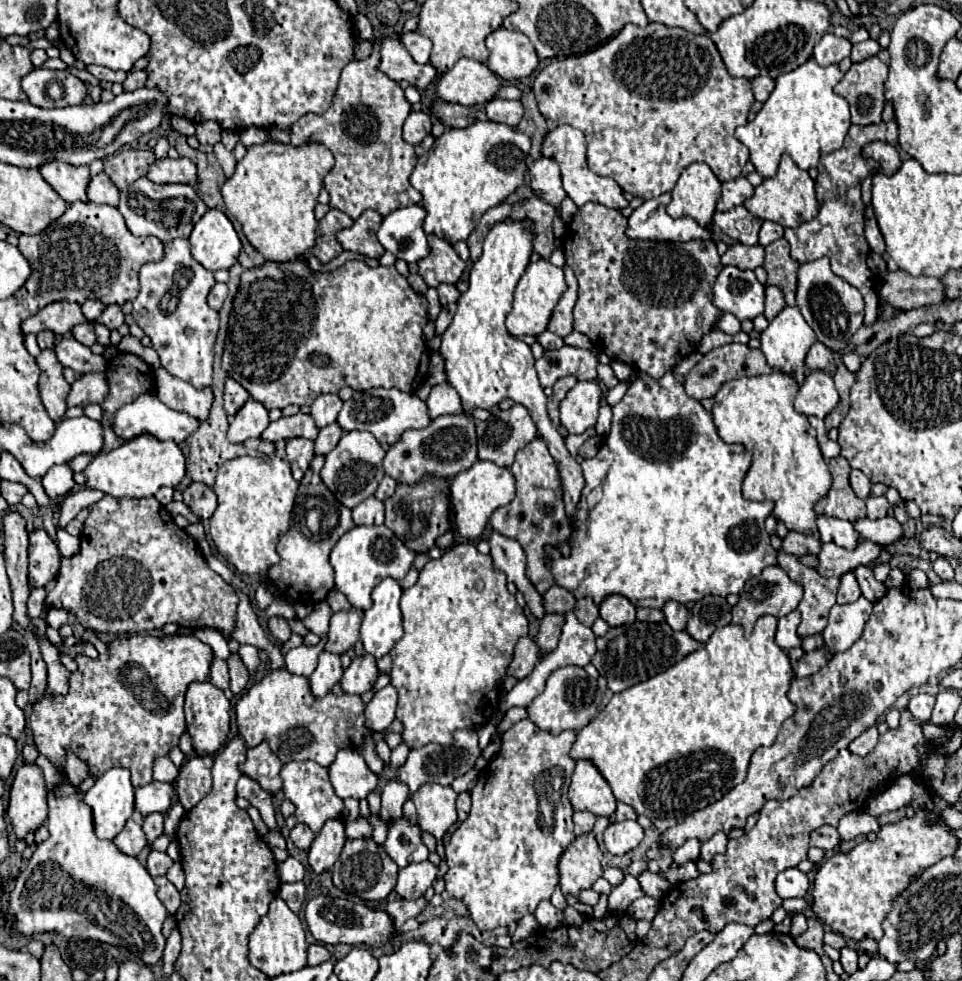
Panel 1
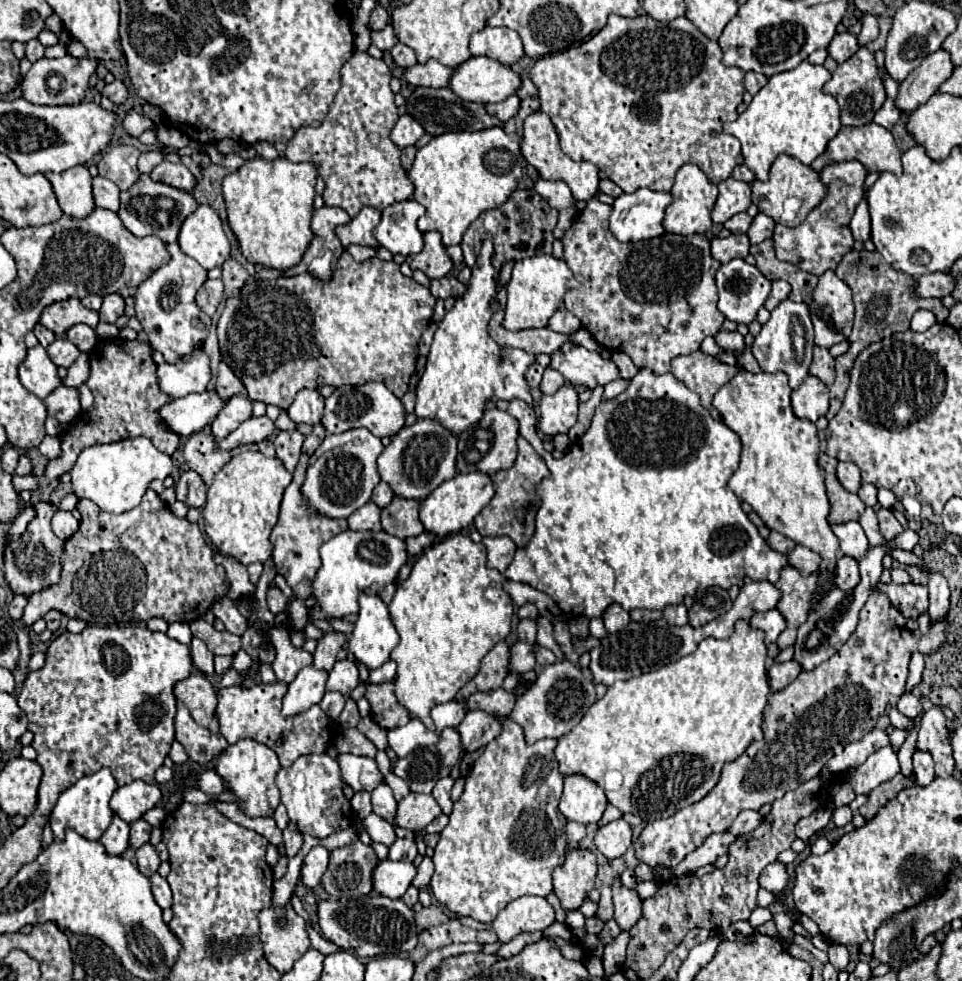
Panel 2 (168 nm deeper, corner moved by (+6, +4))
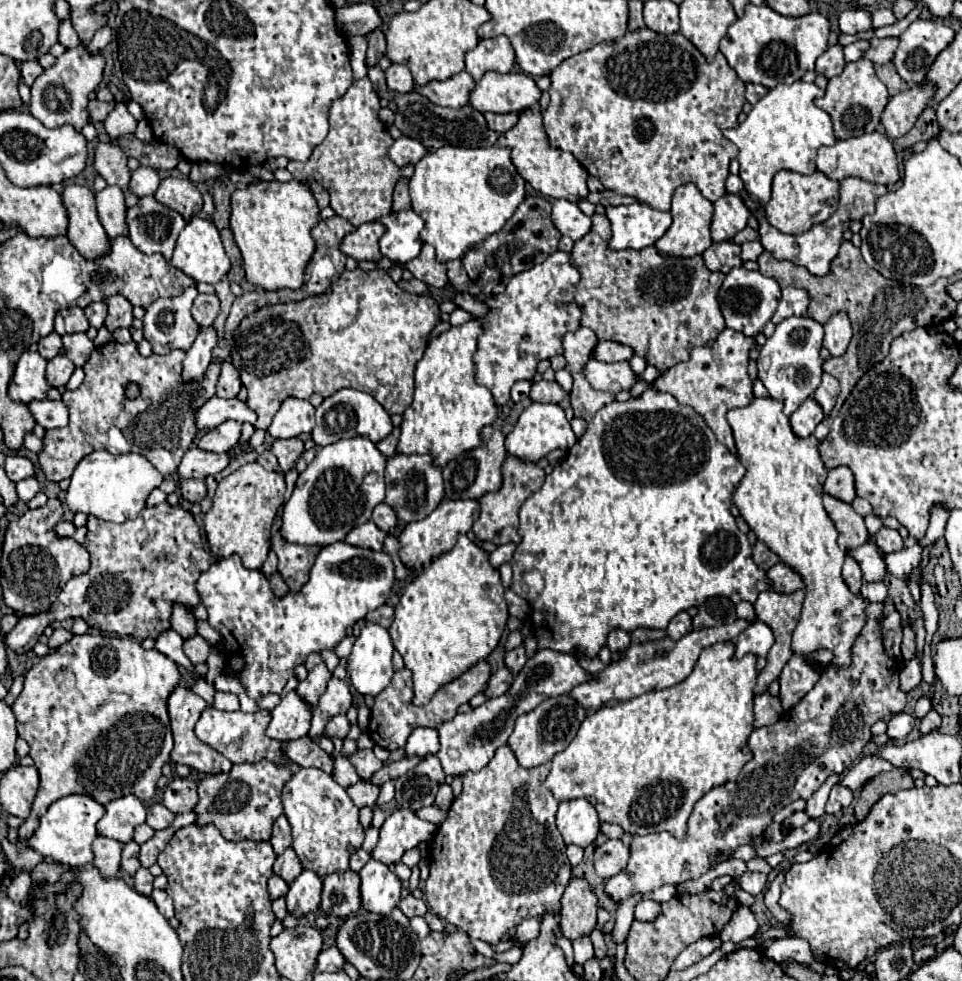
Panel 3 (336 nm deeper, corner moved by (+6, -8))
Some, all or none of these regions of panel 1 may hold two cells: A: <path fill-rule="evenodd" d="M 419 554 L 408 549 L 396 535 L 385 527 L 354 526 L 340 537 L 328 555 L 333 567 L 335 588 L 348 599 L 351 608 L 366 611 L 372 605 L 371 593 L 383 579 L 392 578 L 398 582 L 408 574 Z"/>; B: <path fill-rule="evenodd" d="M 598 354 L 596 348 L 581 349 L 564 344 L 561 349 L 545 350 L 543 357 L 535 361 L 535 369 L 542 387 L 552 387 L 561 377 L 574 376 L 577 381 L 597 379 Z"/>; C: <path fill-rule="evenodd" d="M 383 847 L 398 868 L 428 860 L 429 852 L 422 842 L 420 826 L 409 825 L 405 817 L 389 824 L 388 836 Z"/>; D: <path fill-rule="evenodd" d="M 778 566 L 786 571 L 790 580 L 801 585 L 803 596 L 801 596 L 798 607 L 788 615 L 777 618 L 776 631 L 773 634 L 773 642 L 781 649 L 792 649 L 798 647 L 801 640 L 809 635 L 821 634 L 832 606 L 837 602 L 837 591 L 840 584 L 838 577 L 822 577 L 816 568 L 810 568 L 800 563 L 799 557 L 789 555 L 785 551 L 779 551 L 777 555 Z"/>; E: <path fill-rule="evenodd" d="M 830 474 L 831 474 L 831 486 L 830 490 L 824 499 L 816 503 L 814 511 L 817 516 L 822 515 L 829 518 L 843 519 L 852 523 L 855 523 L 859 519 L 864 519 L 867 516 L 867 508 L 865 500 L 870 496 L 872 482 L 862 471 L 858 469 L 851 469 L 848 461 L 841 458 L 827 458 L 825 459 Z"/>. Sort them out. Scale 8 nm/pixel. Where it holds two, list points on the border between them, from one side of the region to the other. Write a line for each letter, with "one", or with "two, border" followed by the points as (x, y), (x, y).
A: one
B: one
C: one
D: two, border (794, 610), (799, 614), (796, 632), (802, 638)
E: two, border (851, 469), (848, 475), (851, 489), (858, 496), (865, 499)

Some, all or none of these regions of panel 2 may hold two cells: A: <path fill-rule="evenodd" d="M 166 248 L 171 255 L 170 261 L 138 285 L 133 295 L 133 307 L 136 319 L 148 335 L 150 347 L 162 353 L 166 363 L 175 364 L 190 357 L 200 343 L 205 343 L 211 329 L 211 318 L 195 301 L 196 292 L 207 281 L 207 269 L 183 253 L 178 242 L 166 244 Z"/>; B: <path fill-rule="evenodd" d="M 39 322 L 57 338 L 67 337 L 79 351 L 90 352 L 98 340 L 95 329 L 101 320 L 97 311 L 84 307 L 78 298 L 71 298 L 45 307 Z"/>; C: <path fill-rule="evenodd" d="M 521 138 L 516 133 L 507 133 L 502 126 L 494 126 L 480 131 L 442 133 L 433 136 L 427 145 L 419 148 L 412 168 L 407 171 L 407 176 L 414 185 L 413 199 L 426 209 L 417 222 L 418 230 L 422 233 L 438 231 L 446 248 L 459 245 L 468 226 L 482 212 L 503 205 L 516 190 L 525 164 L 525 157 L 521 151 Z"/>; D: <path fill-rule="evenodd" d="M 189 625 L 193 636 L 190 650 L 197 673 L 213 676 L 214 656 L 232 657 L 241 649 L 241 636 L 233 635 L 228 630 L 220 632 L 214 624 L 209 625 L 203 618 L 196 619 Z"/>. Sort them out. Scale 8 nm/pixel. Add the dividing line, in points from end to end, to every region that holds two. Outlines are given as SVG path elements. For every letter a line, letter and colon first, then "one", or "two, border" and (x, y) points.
A: one
B: two, border (94, 330), (87, 324), (74, 324), (66, 332), (66, 336)
C: one
D: two, border (193, 637), (198, 637), (215, 655)

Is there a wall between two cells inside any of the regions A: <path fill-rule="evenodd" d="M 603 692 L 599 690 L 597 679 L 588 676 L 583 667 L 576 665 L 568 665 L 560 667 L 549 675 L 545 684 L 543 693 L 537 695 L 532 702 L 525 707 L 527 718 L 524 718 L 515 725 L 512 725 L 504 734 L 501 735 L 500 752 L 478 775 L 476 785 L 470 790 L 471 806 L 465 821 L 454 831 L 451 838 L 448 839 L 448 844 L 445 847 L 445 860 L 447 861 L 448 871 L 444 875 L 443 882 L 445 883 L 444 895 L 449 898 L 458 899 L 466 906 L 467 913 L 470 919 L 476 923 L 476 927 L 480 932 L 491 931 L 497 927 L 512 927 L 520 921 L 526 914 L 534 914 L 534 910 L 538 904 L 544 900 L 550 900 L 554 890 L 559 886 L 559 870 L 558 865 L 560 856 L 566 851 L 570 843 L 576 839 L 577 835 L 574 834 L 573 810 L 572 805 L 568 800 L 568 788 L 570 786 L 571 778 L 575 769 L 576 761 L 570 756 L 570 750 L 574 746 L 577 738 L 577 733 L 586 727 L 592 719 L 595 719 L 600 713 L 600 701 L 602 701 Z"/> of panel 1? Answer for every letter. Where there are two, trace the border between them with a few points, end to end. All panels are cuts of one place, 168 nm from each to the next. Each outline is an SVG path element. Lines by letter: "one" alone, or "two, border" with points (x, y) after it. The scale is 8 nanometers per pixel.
A: two, border (526, 718), (540, 730), (551, 734), (558, 734), (564, 729), (572, 730), (576, 734)

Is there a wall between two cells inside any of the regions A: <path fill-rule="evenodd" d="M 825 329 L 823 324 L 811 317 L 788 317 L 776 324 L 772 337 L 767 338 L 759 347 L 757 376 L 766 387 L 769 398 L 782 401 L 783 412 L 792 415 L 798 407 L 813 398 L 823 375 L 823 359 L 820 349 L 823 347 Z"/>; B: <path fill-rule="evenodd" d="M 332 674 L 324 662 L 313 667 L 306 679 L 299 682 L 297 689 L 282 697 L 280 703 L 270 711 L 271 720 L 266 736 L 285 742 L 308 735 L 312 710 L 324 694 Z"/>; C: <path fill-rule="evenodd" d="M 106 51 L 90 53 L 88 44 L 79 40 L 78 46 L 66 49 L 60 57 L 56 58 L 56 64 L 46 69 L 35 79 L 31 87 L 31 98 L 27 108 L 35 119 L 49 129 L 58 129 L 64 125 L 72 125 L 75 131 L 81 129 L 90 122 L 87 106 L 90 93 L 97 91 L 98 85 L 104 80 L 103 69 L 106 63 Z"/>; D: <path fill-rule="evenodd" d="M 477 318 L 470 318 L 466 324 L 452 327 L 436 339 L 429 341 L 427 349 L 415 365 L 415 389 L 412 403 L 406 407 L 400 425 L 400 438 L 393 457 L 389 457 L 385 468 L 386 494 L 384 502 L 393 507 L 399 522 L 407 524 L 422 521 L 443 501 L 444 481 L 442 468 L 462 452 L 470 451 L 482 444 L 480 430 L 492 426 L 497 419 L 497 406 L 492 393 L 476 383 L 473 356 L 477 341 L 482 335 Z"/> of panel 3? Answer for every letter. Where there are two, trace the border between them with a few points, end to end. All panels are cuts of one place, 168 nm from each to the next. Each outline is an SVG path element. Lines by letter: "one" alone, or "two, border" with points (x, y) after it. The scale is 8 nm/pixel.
A: one
B: two, border (295, 689), (303, 699), (312, 708)
C: one
D: two, border (395, 454), (427, 453), (431, 457), (431, 462), (441, 468)

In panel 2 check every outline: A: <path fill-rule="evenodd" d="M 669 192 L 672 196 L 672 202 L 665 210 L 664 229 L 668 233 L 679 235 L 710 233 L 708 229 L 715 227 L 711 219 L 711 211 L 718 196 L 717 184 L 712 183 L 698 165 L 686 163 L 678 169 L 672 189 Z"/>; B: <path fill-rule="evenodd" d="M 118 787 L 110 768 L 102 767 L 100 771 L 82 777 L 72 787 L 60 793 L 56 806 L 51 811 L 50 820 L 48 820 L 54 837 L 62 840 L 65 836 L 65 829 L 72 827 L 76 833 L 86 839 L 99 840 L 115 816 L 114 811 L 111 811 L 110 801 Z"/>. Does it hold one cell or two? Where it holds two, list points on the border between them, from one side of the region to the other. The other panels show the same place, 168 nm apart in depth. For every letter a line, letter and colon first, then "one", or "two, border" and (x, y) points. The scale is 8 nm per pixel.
A: one
B: one

